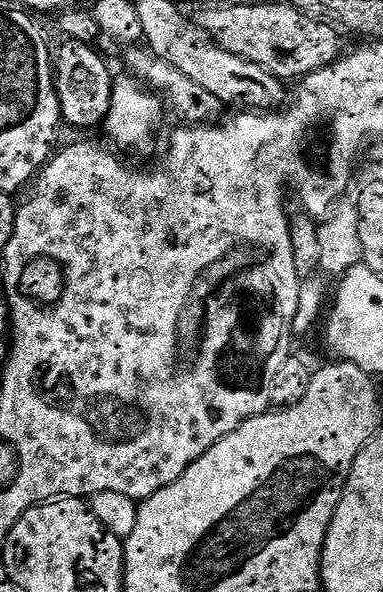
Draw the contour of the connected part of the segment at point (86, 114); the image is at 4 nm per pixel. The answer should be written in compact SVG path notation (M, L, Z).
M70 39L65 43L55 57L55 82L61 101L62 120L77 129L98 128L109 113L113 74L92 44Z

